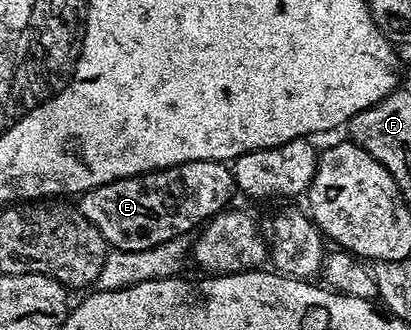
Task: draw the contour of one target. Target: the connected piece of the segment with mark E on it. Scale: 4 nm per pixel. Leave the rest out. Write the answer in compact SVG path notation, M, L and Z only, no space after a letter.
M187 161L88 189L79 194L78 208L112 249L133 253L191 234L191 229L199 230L231 202L228 200L236 192L233 170L225 162Z

